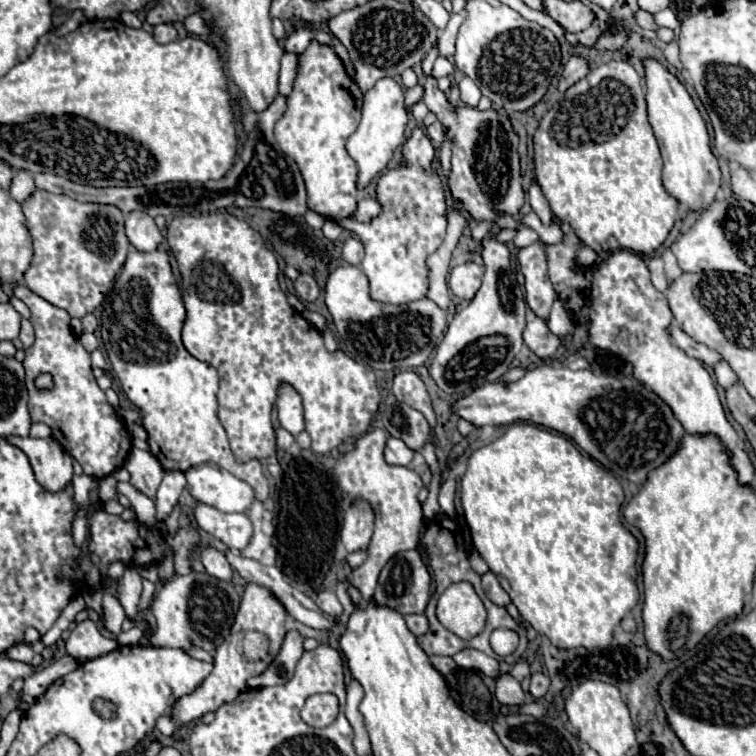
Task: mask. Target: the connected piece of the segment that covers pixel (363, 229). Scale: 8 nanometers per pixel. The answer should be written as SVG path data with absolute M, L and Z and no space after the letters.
M413 129L403 145L405 163L401 169L389 169L377 181L377 201L381 203L383 213L369 223L357 223L352 218L336 221L342 228L357 233L365 247L361 269L369 279L373 301L403 305L417 301L427 293L425 257L441 245L447 227L443 181L435 171L429 171L433 159L435 151L429 137L421 129Z

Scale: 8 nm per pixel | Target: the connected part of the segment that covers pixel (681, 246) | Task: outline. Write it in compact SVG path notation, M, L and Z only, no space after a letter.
M715 201L707 211L703 211L697 217L697 223L685 235L681 235L681 239L673 243L671 251L675 253L683 271L731 271L731 273L751 275L751 267L743 265L737 247L725 237L725 229L723 229L725 217L727 211L725 209L721 211L721 201Z

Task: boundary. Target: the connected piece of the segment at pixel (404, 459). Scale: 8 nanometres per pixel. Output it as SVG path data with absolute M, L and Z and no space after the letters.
M389 437L387 447L385 447L385 461L391 465L409 465L413 461L415 451L405 447L405 443L401 443L401 439L397 437Z

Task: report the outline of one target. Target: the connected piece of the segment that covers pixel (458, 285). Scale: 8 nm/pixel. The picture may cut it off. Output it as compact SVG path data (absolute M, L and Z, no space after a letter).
M463 263L451 269L449 273L449 289L459 297L459 299L473 299L473 295L479 291L483 281L483 267L477 263Z

